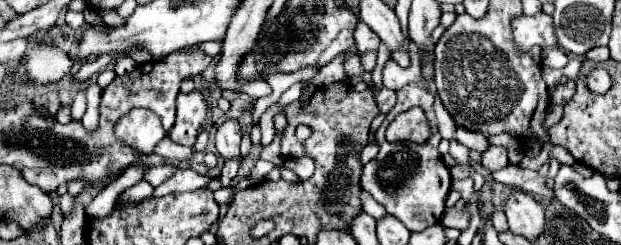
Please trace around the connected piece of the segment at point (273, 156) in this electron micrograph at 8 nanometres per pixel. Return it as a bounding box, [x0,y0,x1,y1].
[260,133,283,166]

